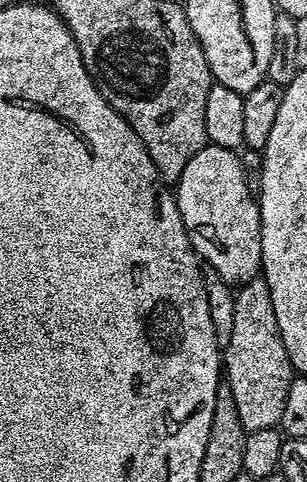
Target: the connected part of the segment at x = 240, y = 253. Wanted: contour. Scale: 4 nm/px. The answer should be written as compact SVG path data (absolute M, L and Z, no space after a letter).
M207 143L176 181L180 218L195 252L231 286L247 284L262 270L262 209L255 193L250 193L238 155L237 151Z

